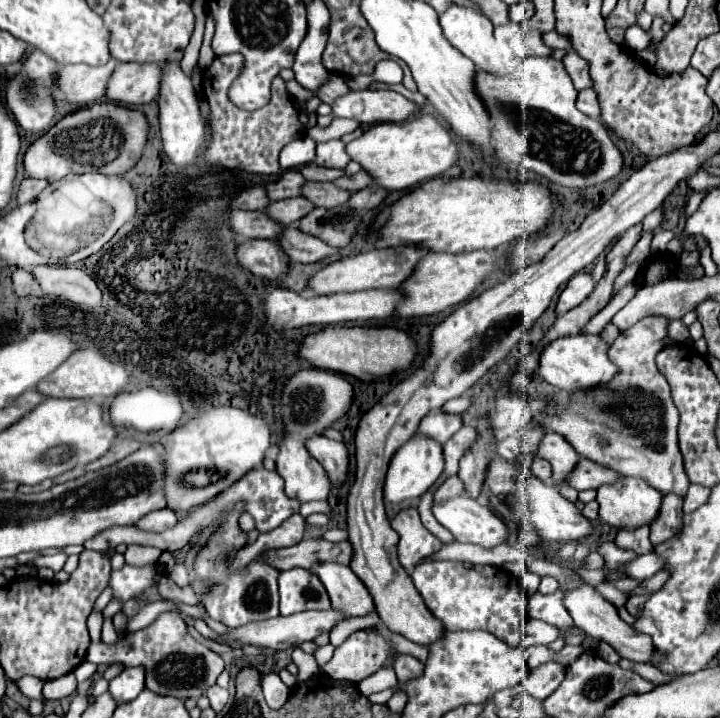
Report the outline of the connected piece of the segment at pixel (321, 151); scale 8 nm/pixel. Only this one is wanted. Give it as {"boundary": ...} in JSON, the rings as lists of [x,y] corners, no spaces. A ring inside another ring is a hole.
{"boundary":[[[340,139],[328,141],[328,143],[318,143],[316,145],[316,165],[322,167],[336,167],[336,169],[344,169],[350,163],[350,157],[344,151],[344,143]]]}

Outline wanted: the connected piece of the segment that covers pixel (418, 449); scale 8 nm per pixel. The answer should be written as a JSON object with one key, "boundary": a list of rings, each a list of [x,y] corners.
{"boundary":[[[412,435],[400,451],[392,457],[392,463],[388,467],[386,483],[384,483],[384,499],[388,503],[398,503],[404,499],[418,499],[426,493],[426,489],[440,477],[444,471],[444,457],[442,457],[442,445],[434,439],[424,439],[424,435]]]}

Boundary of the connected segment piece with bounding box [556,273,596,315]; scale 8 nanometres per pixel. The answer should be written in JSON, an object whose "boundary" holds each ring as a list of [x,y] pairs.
{"boundary":[[[578,273],[578,275],[574,275],[568,281],[566,289],[558,297],[556,315],[564,315],[566,311],[578,307],[594,291],[594,287],[596,287],[596,283],[594,283],[594,279],[592,279],[590,273]]]}

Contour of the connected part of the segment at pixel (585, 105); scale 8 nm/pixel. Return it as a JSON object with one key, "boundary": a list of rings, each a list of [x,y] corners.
{"boundary":[[[584,89],[578,93],[578,101],[576,101],[578,109],[590,117],[600,117],[600,105],[598,105],[598,95],[594,89]]]}

